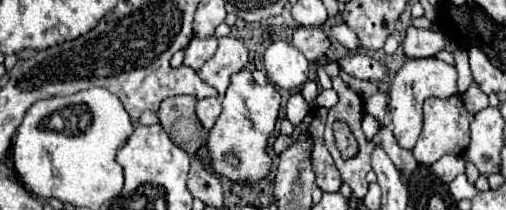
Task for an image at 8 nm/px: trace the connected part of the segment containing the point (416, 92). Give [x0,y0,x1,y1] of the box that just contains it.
[389,58,457,150]

